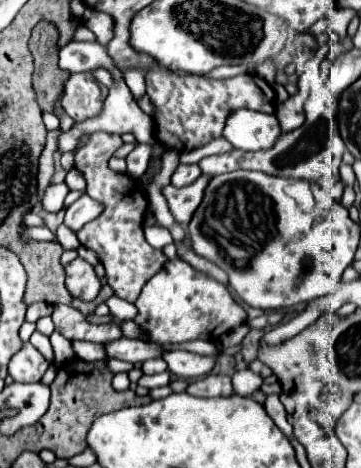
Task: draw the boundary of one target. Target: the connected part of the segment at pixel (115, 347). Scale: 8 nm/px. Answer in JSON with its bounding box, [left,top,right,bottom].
[105,337,163,363]

